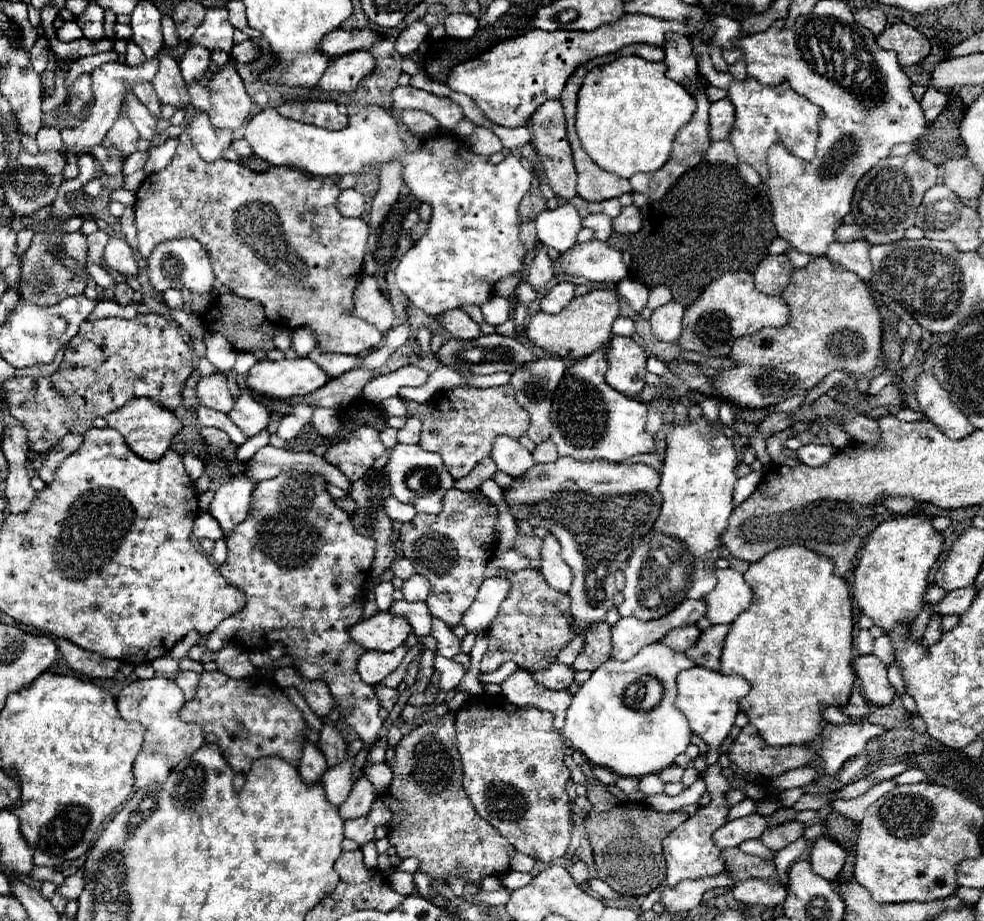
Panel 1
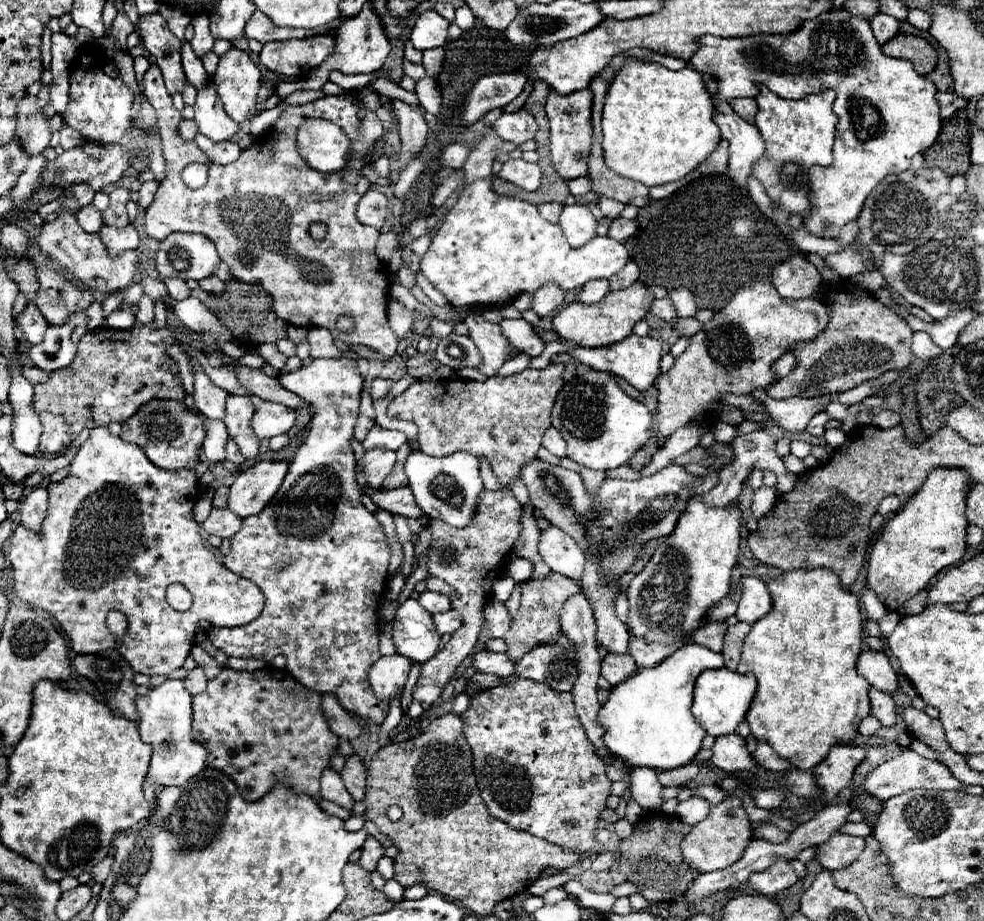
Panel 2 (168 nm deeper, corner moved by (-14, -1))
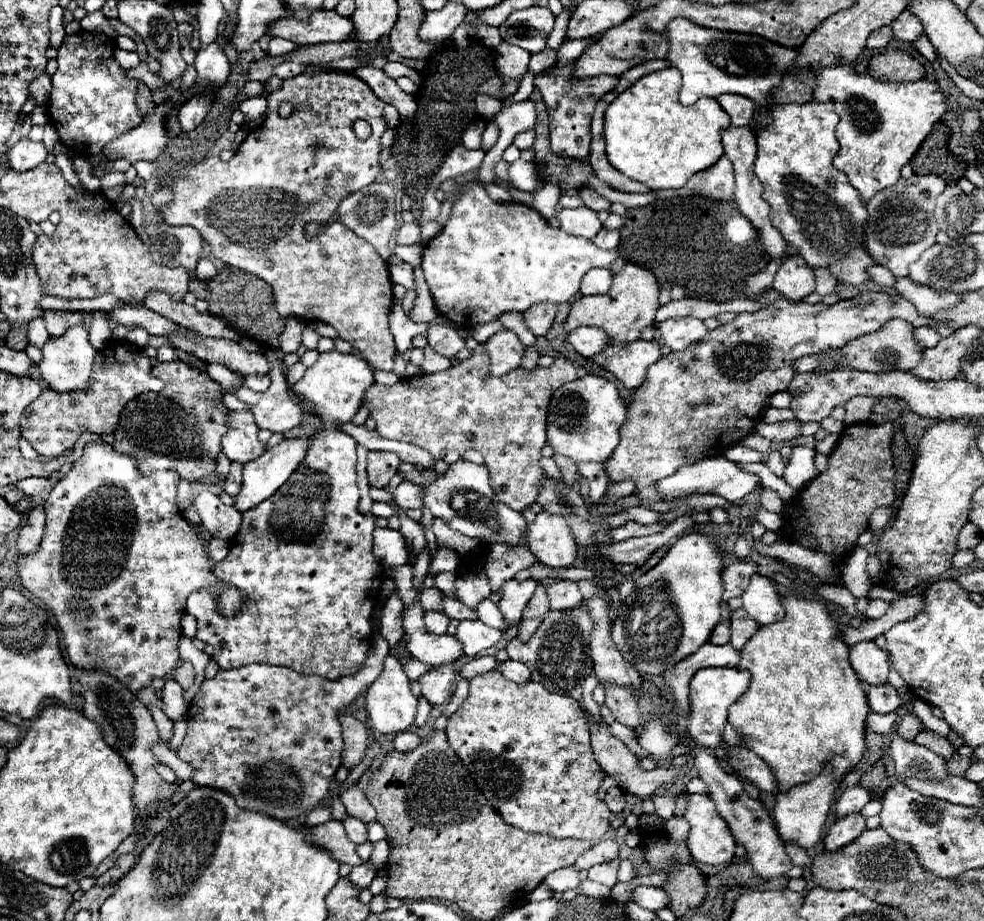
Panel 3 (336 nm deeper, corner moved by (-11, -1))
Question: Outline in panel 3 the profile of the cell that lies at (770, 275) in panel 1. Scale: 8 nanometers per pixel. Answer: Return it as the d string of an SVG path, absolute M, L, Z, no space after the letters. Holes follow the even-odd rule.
M791 255L781 263L773 281L773 289L777 289L789 301L801 301L815 291L813 271L801 255Z

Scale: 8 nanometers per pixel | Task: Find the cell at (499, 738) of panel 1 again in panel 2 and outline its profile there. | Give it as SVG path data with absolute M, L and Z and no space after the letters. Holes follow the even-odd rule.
M510 677L492 689L476 691L470 697L470 707L460 717L464 719L464 737L474 755L478 787L490 813L514 829L582 855L588 853L596 843L594 831L598 829L600 813L606 809L612 781L606 775L604 761L586 739L574 711L572 693L558 693L532 679Z

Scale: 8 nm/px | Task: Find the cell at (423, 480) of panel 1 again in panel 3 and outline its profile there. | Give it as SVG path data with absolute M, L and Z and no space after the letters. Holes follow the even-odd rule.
M459 459L457 463L449 465L449 469L443 475L421 485L419 491L423 507L427 507L433 513L433 517L443 519L451 529L457 529L467 537L485 537L485 543L515 545L527 527L521 513L509 509L495 497L489 485L489 471L485 465L475 465L471 461Z

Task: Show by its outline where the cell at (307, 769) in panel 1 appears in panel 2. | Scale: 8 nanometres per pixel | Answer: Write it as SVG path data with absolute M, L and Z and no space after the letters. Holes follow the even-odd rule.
M326 769L322 773L322 781L320 781L320 797L322 799L328 799L328 801L334 801L338 805L342 805L344 809L348 809L352 815L354 815L354 801L350 797L350 793L346 791L342 779L340 779L340 773L332 771L332 769Z

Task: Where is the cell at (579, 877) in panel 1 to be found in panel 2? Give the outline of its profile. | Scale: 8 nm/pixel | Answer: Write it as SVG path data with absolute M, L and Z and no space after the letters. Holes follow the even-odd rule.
M600 851L596 859L592 861L592 871L608 871L614 863L614 853L612 851Z

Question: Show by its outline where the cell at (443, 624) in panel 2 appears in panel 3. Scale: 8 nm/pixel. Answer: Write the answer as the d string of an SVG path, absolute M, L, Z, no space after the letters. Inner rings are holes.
M463 619L459 621L457 625L457 635L455 635L461 643L463 643L463 651L467 657L475 657L479 655L481 651L487 651L491 647L495 647L503 633L497 631L497 629L491 629L487 627L485 623L481 623L479 619L477 621L469 621L469 619Z

